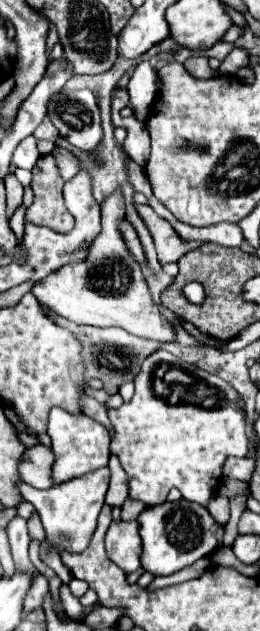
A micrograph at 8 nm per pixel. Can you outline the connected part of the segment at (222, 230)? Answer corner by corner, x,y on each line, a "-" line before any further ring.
148,193
150,205
154,207
154,211
168,219
172,223
172,227
178,231
180,237
184,237
186,241
210,241
210,243
218,243
218,245
226,245
226,247
238,247
244,239
240,233
240,227
236,223
218,223
218,225
208,225
208,227
192,227
186,223
180,223
152,193

